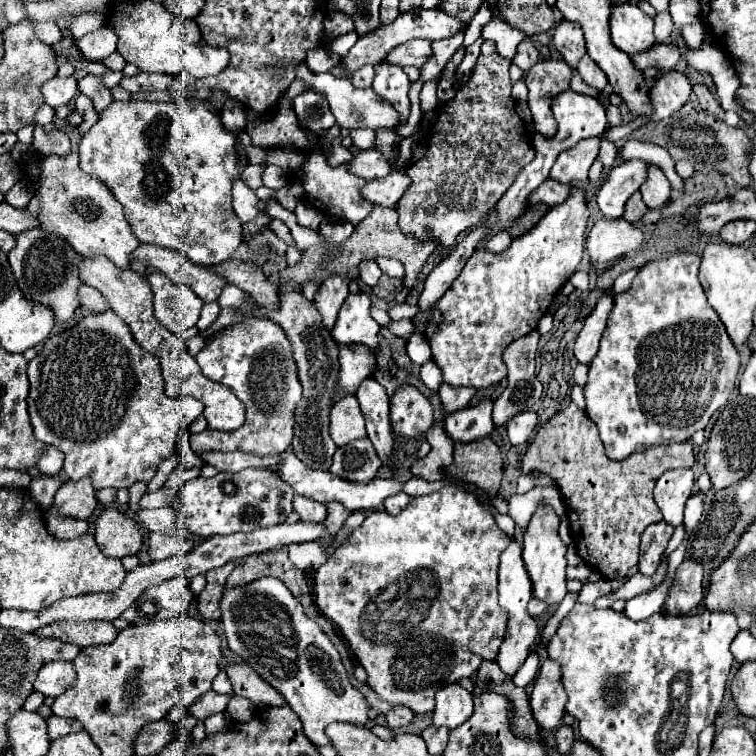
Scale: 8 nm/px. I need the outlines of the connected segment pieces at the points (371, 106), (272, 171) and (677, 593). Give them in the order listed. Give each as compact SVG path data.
M299 63L295 71L297 71L297 77L301 77L305 83L309 83L309 89L327 95L331 111L333 111L337 123L343 129L363 129L363 127L367 127L367 129L375 131L375 129L391 129L391 127L399 125L399 113L395 113L395 109L383 97L373 93L373 89L357 89L357 87L351 85L351 81L335 79L329 73L315 75L305 67L305 63Z
M269 165L269 167L263 171L263 185L265 185L265 187L269 187L269 189L279 189L283 183L285 183L285 177L283 177L283 173L281 173L279 167Z
M685 559L677 571L671 591L661 607L663 613L685 615L703 599L703 567L697 561Z

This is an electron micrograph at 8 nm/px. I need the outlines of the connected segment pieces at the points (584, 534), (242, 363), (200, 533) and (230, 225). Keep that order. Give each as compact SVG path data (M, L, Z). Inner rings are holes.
M569 403L541 425L521 459L521 473L543 473L555 479L567 505L571 537L579 557L605 579L623 581L627 571L639 563L643 529L663 519L653 501L655 481L669 469L693 467L693 463L695 455L689 443L657 445L637 451L625 461L611 461L605 455L597 425L575 403Z
M253 307L237 309L237 313L243 315L243 321L239 325L223 329L195 359L205 377L231 387L235 395L247 405L245 423L231 433L207 429L199 435L191 435L191 449L195 453L205 453L209 449L239 449L255 455L275 455L287 451L293 439L295 405L301 399L297 365L293 363L287 335L277 323L267 317L253 319Z
M243 469L237 473L217 473L215 477L197 477L179 489L179 509L175 519L181 527L197 537L229 535L239 531L255 531L269 525L279 525L293 511L293 489L281 481L271 469Z
M113 101L107 111L103 111L99 115L99 121L81 137L81 143L79 143L79 163L81 163L81 169L85 173L89 173L91 177L97 177L101 183L105 183L115 199L123 205L123 213L125 213L125 219L129 221L135 237L141 241L141 243L155 243L155 245L161 245L161 247L173 247L177 251L181 251L191 263L195 265L219 265L227 259L231 259L233 251L239 247L239 243L243 241L243 235L241 235L241 221L239 217L235 215L233 211L233 203L231 203L231 187L233 187L233 179L239 177L245 169L245 165L239 165L239 155L235 151L235 137L231 133L227 133L221 123L219 123L219 117L215 113L211 113L207 107L203 105L191 105L191 103L185 103L185 101L179 101L179 103L151 103L151 101ZM149 139L155 139L155 153L153 149L149 147Z

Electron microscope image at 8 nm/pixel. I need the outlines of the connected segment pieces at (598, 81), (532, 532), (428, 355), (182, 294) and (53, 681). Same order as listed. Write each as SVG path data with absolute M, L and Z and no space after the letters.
M585 55L585 57L579 61L577 71L581 73L581 77L583 77L583 81L585 81L587 85L591 85L591 87L595 87L595 89L599 89L599 91L607 85L605 73L597 67L597 63L595 63L589 55Z
M539 507L535 511L535 515L531 517L531 523L523 535L523 561L525 561L525 569L531 577L531 583L533 583L533 597L539 601L547 601L547 605L559 605L563 601L563 597L567 595L567 589L565 589L567 547L559 539L557 531L559 531L559 517L555 515L555 511L549 507Z
M417 332L406 344L407 355L414 363L423 365L429 360L432 360L432 353L429 347L429 343L425 339L424 335Z
M151 273L149 285L153 291L155 317L181 337L181 331L193 327L199 321L203 301L193 293L191 287L171 281L165 273Z
M51 661L39 669L35 679L35 691L45 697L59 697L75 681L75 667L69 661Z

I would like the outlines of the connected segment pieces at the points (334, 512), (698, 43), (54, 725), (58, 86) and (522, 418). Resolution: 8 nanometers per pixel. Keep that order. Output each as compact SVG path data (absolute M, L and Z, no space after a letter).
M335 501L327 503L327 519L325 519L327 533L335 535L335 533L343 527L343 523L347 521L347 517L349 517L349 515L351 515L351 511L349 511L349 509L345 509L343 505L339 505L339 503L335 503Z
M701 23L684 25L682 27L682 36L685 43L694 49L701 48L705 41L702 31L703 25Z
M51 715L47 719L49 723L49 739L59 739L59 737L65 737L69 733L77 733L83 729L83 725L79 725L79 721L71 721L71 719L65 719L65 717L57 717L57 715Z
M53 77L43 85L41 91L47 105L59 107L59 105L67 105L77 95L79 89L75 77Z
M523 411L517 417L513 417L507 423L507 437L513 445L521 445L527 441L531 431L537 425L537 413L535 411Z

